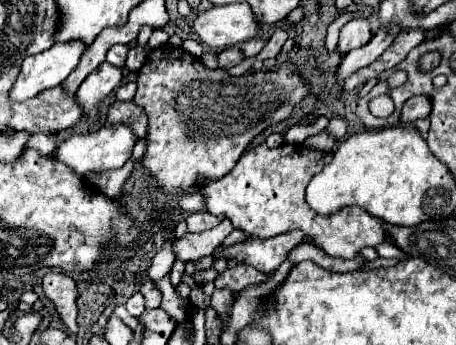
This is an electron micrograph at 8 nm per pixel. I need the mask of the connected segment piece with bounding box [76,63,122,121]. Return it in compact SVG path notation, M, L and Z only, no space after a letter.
M102 63L84 79L80 89L76 91L76 97L84 107L86 117L90 117L92 121L98 119L100 103L120 85L120 81L122 81L122 69L110 63Z

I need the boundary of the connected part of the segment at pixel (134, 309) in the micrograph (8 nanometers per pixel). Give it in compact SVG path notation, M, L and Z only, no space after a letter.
M136 293L125 304L127 311L134 317L139 317L145 310L144 298L141 293Z

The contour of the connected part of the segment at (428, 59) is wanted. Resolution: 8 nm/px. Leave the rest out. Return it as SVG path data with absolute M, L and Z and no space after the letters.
M430 51L430 53L424 53L418 61L418 69L420 71L432 71L436 67L436 63L440 63L440 53L438 51Z

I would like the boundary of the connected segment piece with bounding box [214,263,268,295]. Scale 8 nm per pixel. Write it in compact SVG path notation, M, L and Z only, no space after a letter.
M240 263L240 265L232 267L232 269L226 269L222 275L218 275L218 279L214 281L214 285L218 289L228 287L234 295L238 295L248 285L258 285L258 283L264 283L264 281L268 281L268 275L264 275L264 273L256 271L256 269Z

